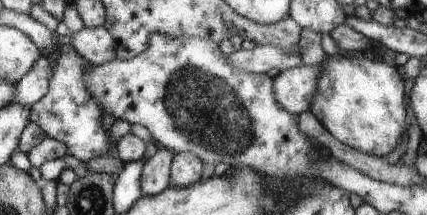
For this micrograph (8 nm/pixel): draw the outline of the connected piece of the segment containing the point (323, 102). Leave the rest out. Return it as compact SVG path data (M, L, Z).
M326 53L323 60L317 65L322 68L322 74L318 74L316 94L310 100L310 112L322 122L326 130L336 140L346 144L354 150L386 158L404 138L406 134L406 106L404 106L405 80L397 70L397 66L390 66L379 59L346 58L340 54L328 56Z

